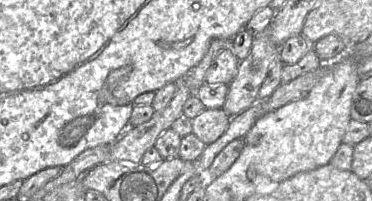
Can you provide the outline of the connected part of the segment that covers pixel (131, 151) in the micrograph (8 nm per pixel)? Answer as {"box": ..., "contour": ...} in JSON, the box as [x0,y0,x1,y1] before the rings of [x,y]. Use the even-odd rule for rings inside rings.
{"box":[110,77,192,163],"contour":[[[183,77],[177,82],[177,91],[166,108],[155,112],[148,122],[128,127],[112,144],[110,162],[140,163],[145,152],[155,145],[157,138],[183,114],[183,106],[192,94]]]}

